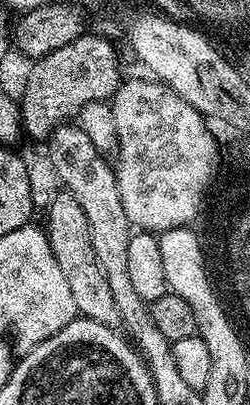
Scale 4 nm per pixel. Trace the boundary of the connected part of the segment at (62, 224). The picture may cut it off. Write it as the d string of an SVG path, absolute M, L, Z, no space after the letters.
M66 191L59 193L53 203L45 210L45 228L49 247L57 259L57 267L61 267L65 279L72 288L73 299L76 300L78 314L103 326L118 328L122 321L113 291L106 282L105 273L97 263L97 255L93 255L93 238L89 235L89 219L85 219L85 211L81 211L81 203L73 199Z

